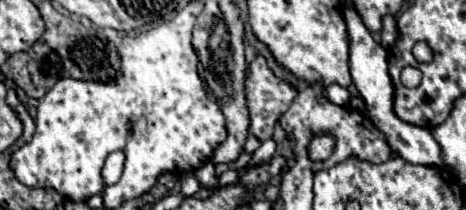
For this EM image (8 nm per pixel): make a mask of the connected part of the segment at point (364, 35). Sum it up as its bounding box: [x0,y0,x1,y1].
[348,22,442,166]

